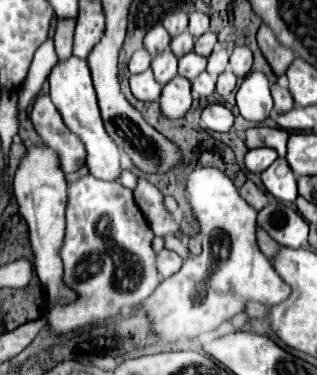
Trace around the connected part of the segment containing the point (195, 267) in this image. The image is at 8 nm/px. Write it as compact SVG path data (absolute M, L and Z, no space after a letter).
M193 168L183 180L183 188L193 218L200 227L203 252L183 264L177 254L161 250L157 254L157 270L167 280L139 306L151 316L153 332L159 334L163 342L181 338L193 340L205 332L217 330L221 322L241 312L249 300L271 306L283 302L291 292L269 264L269 258L261 254L255 240L257 212L241 198L229 176L217 168Z

